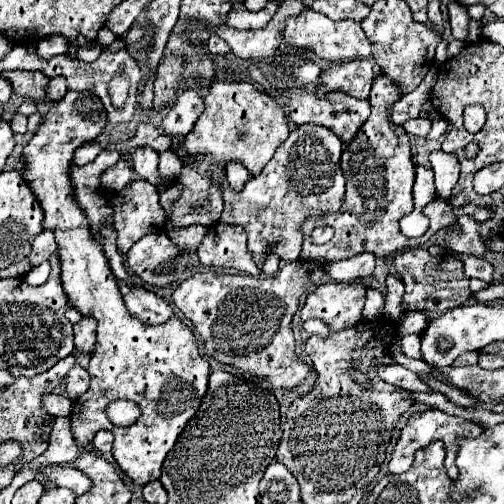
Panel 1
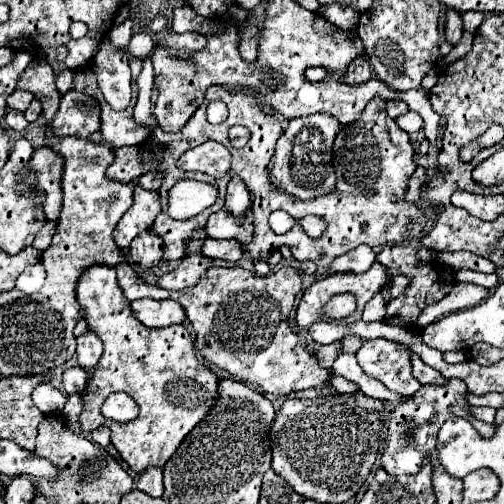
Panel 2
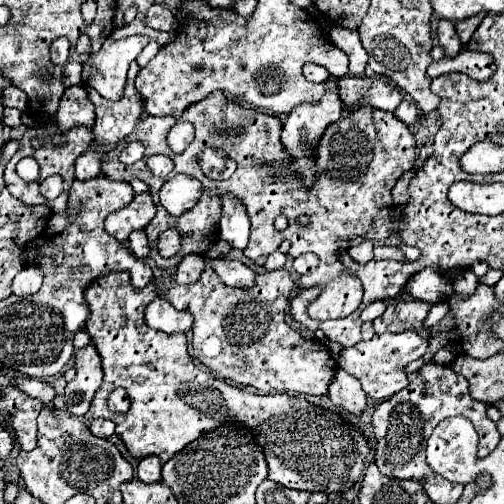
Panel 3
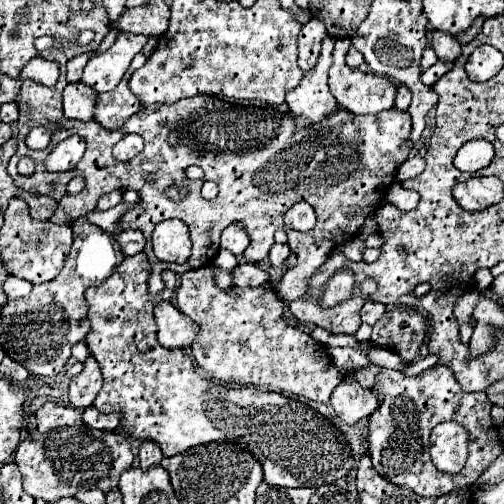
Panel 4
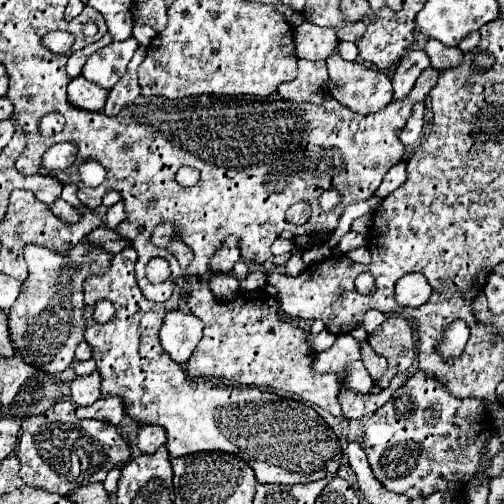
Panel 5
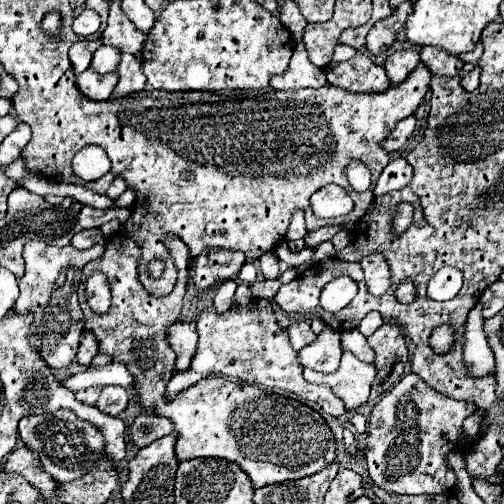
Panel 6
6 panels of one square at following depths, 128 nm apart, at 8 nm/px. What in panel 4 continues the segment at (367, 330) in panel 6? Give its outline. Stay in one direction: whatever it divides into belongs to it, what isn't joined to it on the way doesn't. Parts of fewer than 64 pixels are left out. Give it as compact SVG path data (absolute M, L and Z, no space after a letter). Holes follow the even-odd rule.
M368 300L368 302L362 306L362 312L360 312L360 316L362 316L362 322L366 322L366 324L374 326L374 324L376 324L376 322L382 318L384 310L386 310L386 308L384 308L382 304Z

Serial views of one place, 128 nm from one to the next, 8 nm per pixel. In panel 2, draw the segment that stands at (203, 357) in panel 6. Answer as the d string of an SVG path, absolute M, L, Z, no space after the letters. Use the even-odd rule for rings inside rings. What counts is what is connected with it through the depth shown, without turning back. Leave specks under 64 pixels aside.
M128 262L118 264L118 282L128 300L172 298L184 310L196 332L198 352L220 370L230 372L234 380L258 386L266 394L288 396L296 390L320 388L330 372L318 364L318 358L306 350L288 326L288 314L302 288L296 268L282 266L270 276L256 276L244 268L210 268L194 288L172 292L154 284L142 284Z

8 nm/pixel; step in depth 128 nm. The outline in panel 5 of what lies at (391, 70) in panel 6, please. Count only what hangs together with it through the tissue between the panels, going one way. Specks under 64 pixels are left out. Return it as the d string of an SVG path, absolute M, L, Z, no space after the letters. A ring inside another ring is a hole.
M408 50L400 64L396 64L392 74L392 86L394 86L394 98L404 98L412 90L416 78L424 68L430 66L430 60L424 50Z

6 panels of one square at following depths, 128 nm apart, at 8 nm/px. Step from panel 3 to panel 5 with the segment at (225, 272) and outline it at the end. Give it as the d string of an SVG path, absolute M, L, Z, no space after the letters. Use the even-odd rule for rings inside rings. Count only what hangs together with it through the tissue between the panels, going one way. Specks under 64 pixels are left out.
M252 272L248 278L240 280L242 290L260 290L260 288L264 288L264 284L266 284L264 272Z

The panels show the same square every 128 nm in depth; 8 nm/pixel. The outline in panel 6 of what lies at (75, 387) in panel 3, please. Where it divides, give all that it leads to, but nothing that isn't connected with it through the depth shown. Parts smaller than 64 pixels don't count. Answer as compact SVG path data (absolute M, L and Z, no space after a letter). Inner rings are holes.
M100 388L80 390L80 392L76 392L76 400L80 400L80 402L84 402L84 404L94 406L94 404L96 404L96 400L98 400L98 394L100 394Z

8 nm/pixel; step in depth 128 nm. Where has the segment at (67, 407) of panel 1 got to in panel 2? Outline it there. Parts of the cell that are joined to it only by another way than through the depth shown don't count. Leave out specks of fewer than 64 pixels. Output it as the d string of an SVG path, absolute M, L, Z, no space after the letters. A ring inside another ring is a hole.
M40 384L32 392L32 400L44 414L52 414L52 412L62 412L66 404L66 394L62 394L58 388L50 384Z

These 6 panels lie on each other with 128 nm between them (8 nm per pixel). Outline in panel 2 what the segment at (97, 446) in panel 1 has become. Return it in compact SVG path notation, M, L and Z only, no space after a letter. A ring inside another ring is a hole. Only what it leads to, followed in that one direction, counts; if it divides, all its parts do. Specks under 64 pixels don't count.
M98 426L96 430L90 432L90 438L100 446L108 446L110 444L110 428L108 426Z

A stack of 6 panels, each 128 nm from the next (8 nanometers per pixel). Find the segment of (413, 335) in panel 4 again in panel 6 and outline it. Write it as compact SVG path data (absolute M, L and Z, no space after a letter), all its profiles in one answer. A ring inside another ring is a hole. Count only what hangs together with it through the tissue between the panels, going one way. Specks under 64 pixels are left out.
M382 324L372 336L368 336L368 344L376 352L374 364L378 368L378 376L372 388L380 394L388 392L400 380L408 360L402 330L396 324Z

